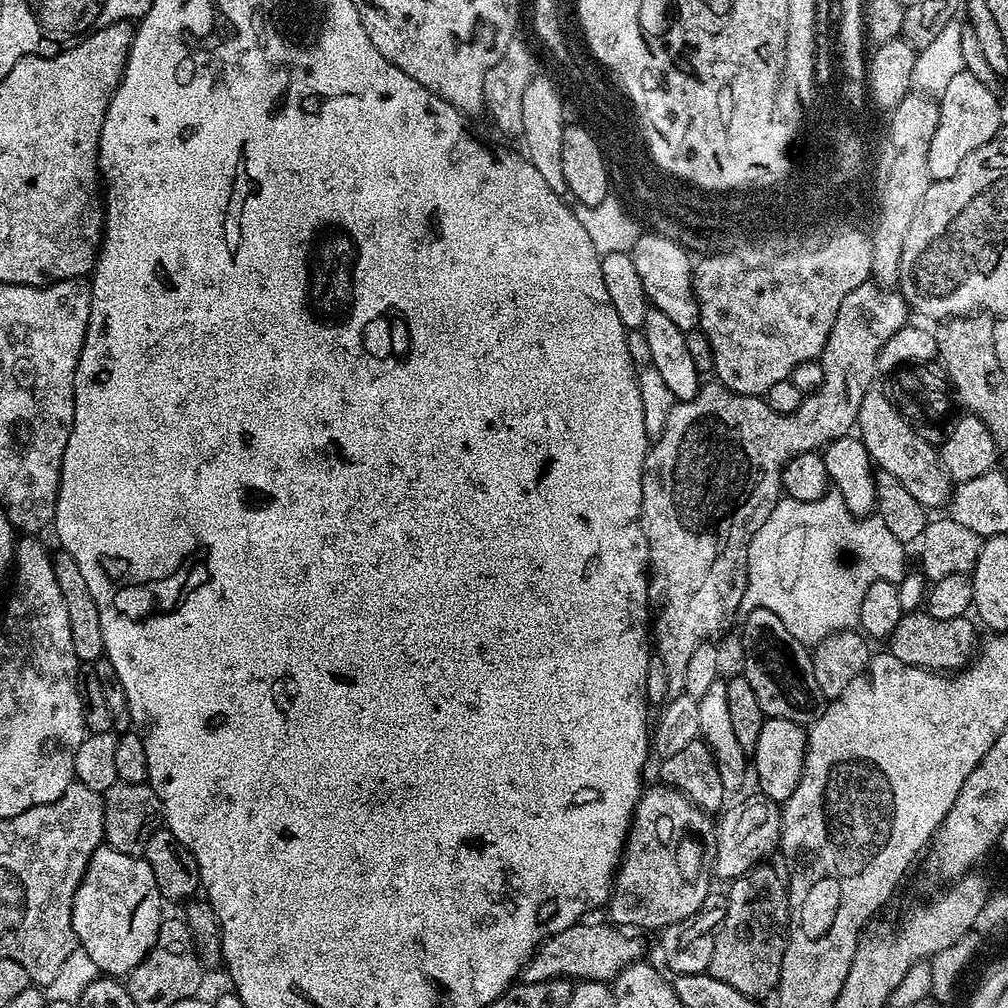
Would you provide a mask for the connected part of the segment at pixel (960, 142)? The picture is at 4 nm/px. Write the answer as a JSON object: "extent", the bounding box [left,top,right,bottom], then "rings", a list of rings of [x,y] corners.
{"extent":[926,70,1002,180],"rings":[[[967,70],[954,74],[954,79],[938,97],[938,130],[934,130],[934,138],[930,138],[930,154],[926,154],[926,163],[930,165],[933,180],[945,180],[958,174],[958,166],[967,156],[974,154],[978,146],[986,146],[986,142],[1000,133],[1002,121],[996,94]]]}

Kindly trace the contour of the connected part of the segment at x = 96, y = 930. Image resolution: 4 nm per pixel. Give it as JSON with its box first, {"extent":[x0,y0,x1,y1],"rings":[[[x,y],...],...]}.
{"extent":[72,846,162,977],"rings":[[[107,846],[98,847],[86,866],[72,903],[72,925],[77,945],[86,954],[90,954],[90,958],[94,958],[94,966],[105,977],[127,977],[128,973],[134,970],[134,966],[138,966],[138,962],[146,958],[158,938],[162,919],[160,904],[162,905],[162,897],[158,882],[154,882],[154,870],[150,870],[143,858],[122,854]]]}

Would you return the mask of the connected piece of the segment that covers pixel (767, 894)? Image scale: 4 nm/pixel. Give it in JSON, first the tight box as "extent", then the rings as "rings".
{"extent":[708,862,788,998],"rings":[[[761,862],[746,874],[731,881],[726,895],[726,918],[716,930],[714,954],[710,958],[708,975],[718,978],[718,982],[726,982],[726,986],[734,986],[734,990],[753,998],[771,997],[776,985],[780,982],[782,970],[782,954],[788,941],[788,889],[785,881],[771,868],[771,863]]]}

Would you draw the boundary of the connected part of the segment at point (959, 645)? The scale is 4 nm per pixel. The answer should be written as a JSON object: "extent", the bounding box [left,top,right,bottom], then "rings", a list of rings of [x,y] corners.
{"extent":[887,610,978,673],"rings":[[[926,610],[909,611],[888,633],[887,651],[898,662],[906,662],[906,666],[918,666],[927,672],[955,673],[973,659],[978,648],[977,625],[970,621],[968,616],[934,618]]]}

